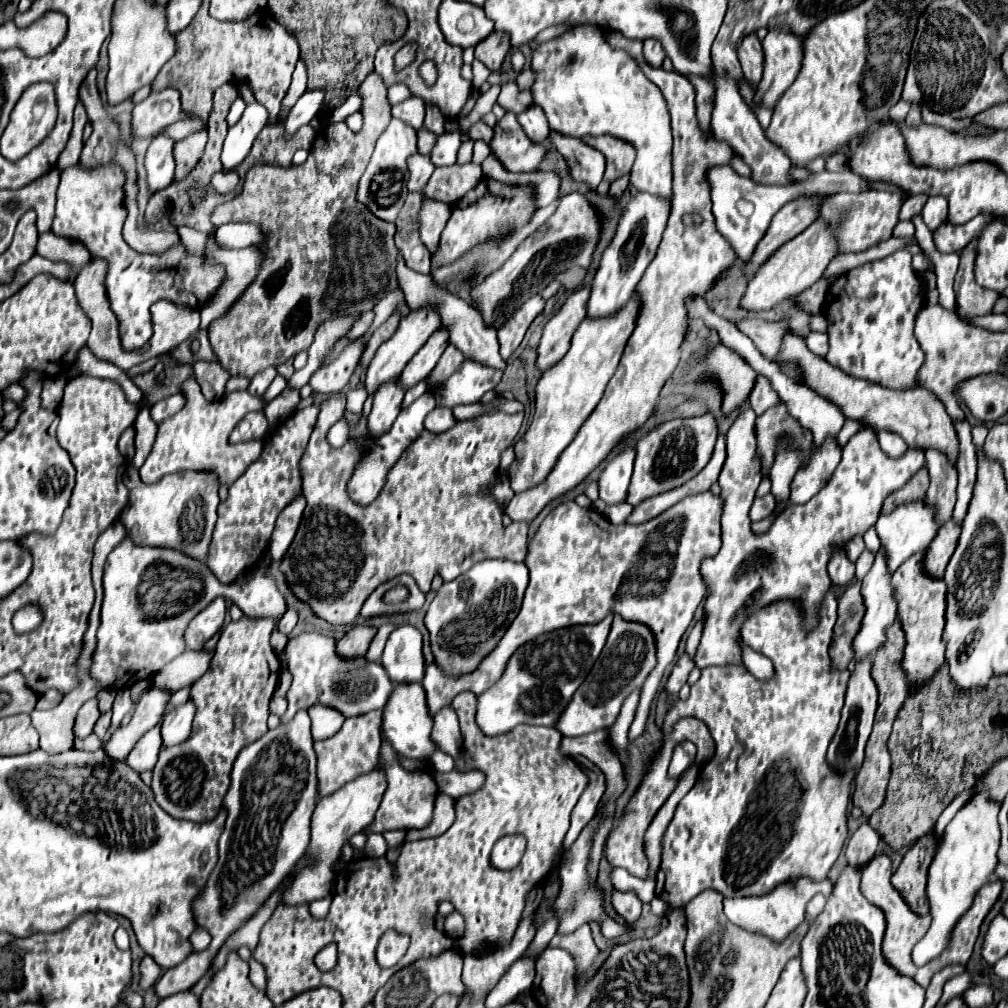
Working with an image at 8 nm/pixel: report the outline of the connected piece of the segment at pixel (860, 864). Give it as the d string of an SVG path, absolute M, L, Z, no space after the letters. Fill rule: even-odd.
M864 828L856 830L846 847L848 863L857 869L863 868L876 856L878 844L880 844L880 836L874 830L864 830Z

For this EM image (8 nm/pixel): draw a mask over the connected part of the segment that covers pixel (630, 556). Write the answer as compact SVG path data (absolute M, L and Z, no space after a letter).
M702 492L684 498L644 524L616 526L606 516L602 518L594 508L582 508L572 500L562 502L546 516L534 540L528 544L528 556L524 562L530 570L530 584L518 616L508 626L496 650L492 650L474 672L460 676L444 674L436 662L426 666L422 686L426 690L430 714L448 706L458 692L470 690L482 694L488 690L500 680L500 674L504 674L508 658L512 658L512 654L526 642L558 628L596 624L610 612L618 612L624 620L636 620L650 626L658 644L658 664L642 686L636 716L628 732L628 740L634 742L644 732L650 704L660 686L664 668L674 660L678 642L706 596L700 562L704 556L714 556L720 550L720 508L722 502L718 496Z

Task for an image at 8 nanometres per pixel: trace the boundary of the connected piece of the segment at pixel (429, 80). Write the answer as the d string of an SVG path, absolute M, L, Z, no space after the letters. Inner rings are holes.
M432 60L428 62L422 62L420 64L420 76L424 78L424 82L428 86L434 86L436 84L436 78L438 78L438 70L436 70L436 64Z

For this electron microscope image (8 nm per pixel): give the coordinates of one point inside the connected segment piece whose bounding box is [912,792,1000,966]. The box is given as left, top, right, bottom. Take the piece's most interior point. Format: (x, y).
(964, 862)

